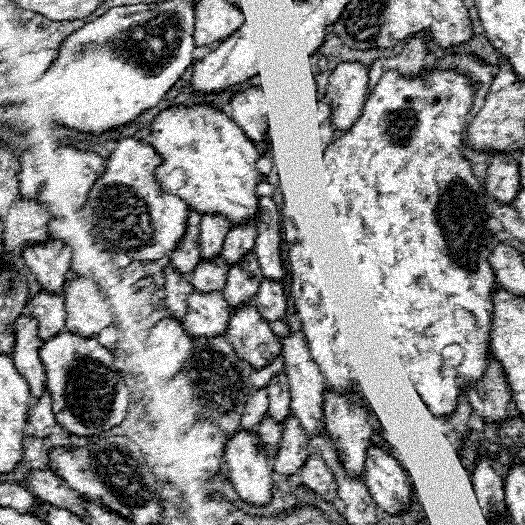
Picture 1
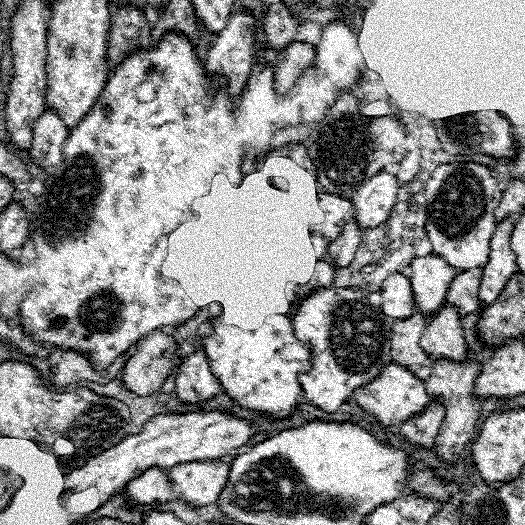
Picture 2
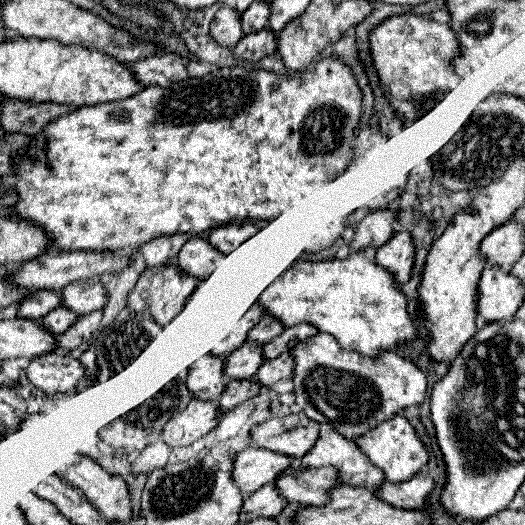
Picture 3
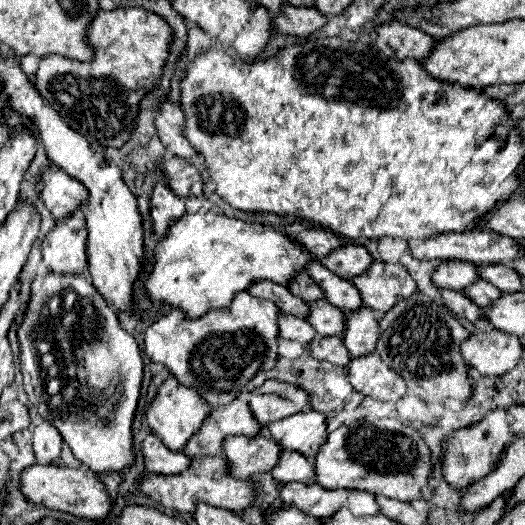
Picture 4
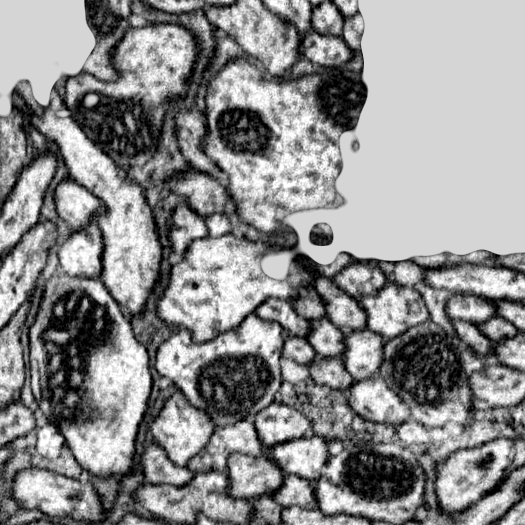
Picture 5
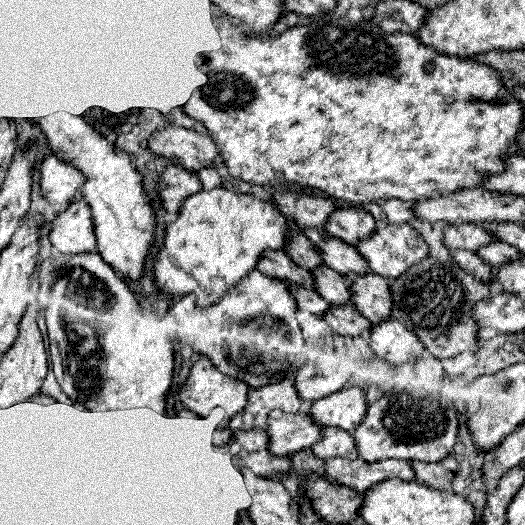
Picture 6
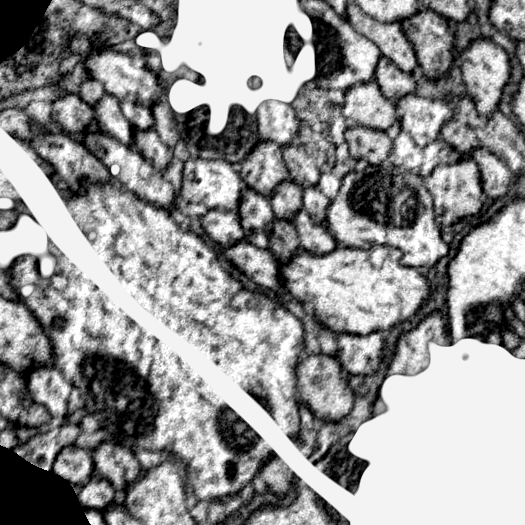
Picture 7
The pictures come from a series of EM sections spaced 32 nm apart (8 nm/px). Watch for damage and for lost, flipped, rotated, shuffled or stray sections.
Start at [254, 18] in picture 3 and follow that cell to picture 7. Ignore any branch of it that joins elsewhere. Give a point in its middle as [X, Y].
[96, 491]

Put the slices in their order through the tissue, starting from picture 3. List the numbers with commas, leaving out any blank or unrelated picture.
3, 4, 5, 6, 7, 2, 1

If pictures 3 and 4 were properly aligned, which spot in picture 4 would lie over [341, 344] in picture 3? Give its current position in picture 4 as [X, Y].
[229, 303]

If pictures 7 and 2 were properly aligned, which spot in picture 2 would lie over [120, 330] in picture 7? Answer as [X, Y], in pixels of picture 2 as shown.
[127, 167]

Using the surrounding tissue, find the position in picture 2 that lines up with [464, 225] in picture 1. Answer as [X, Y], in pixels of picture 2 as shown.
[64, 204]

